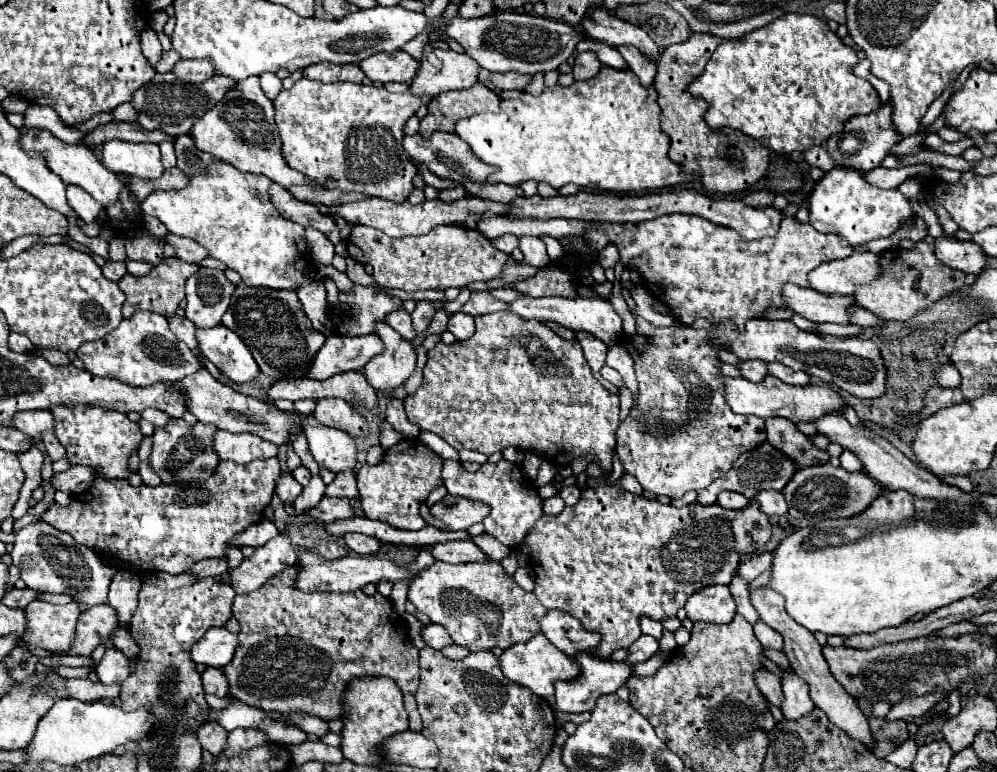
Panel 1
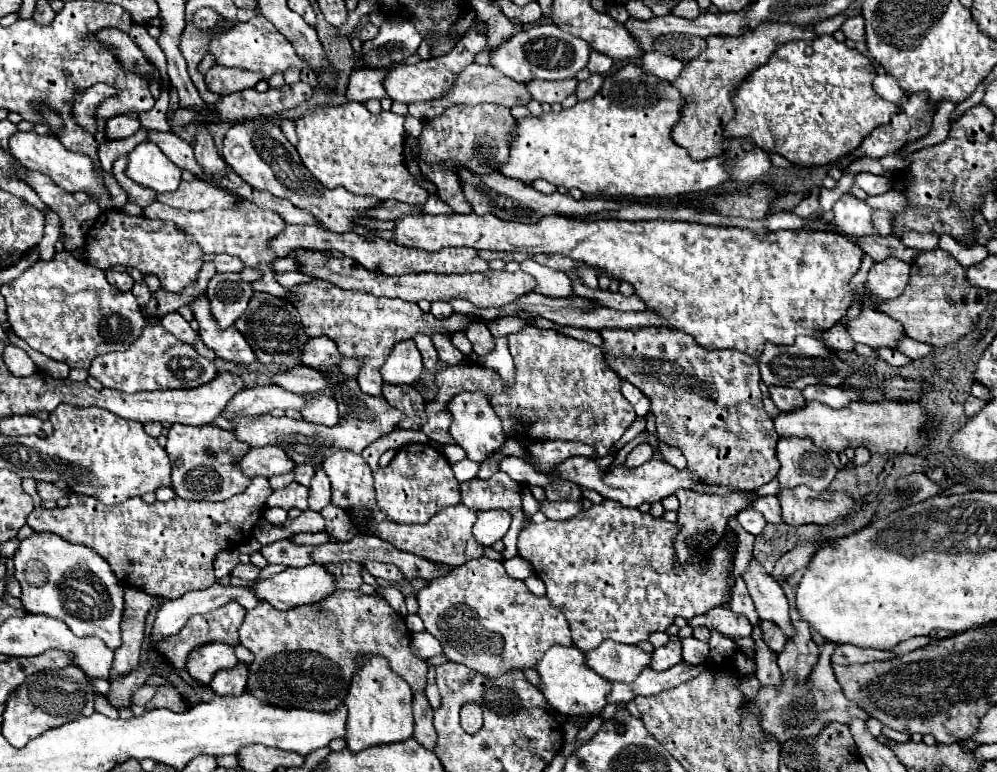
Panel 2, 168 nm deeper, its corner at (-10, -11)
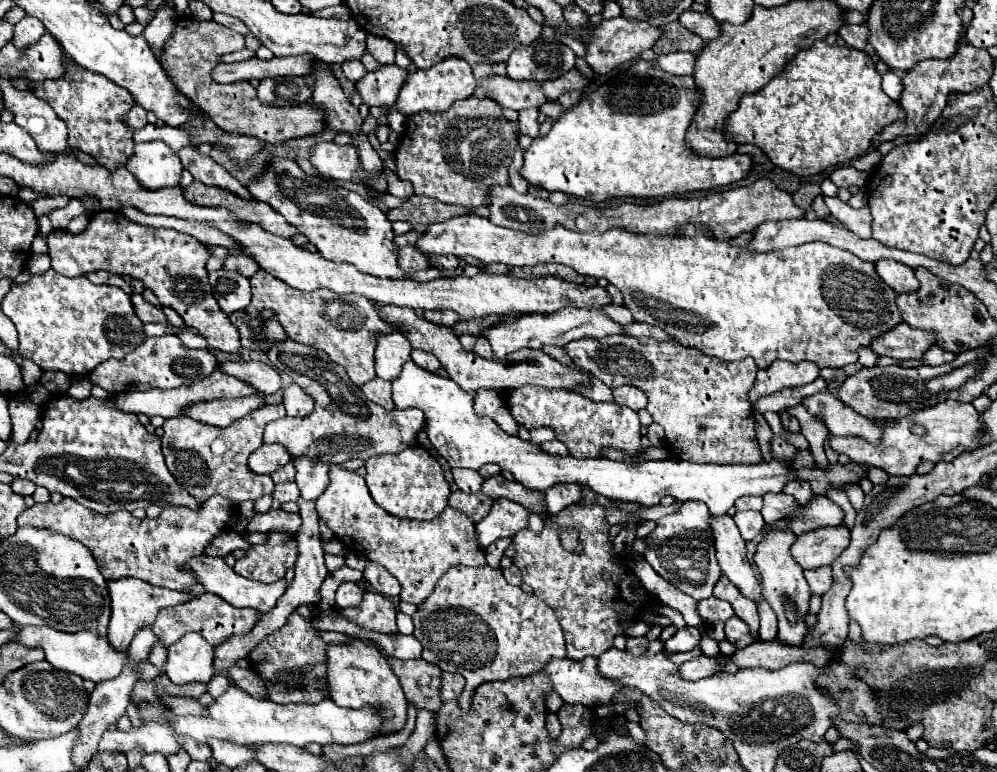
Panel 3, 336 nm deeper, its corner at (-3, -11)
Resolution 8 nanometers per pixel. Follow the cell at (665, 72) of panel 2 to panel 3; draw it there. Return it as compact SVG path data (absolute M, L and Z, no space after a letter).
M675 52L675 54L665 54L653 60L661 70L669 74L693 74L695 68L695 56L689 52Z

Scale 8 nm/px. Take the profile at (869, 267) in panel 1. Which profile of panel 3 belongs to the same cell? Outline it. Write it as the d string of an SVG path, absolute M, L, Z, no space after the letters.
M879 260L877 262L877 272L883 278L883 282L887 282L897 294L905 292L911 294L915 290L919 290L919 282L915 278L915 270L895 262L895 260Z

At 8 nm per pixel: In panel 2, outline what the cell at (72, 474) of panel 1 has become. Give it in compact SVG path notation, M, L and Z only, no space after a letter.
M38 482L38 494L40 494L42 500L54 500L54 502L58 502L60 498L72 496L70 490L60 490L52 482Z

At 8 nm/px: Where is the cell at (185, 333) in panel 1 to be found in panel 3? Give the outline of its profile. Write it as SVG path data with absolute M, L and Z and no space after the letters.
M131 294L131 304L133 304L135 314L137 314L137 318L139 318L141 322L145 322L145 324L147 324L147 322L167 324L163 310L157 308L157 306L153 306L153 304L149 304L149 302L145 302L145 298L143 298L141 294Z

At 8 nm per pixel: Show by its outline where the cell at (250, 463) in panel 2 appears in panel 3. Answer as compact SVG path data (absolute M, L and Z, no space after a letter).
M263 444L259 450L255 450L249 458L249 468L257 474L273 474L269 470L277 470L291 462L289 450L281 444Z

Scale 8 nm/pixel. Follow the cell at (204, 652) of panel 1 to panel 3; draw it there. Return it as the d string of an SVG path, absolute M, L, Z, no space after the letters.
M189 632L167 648L165 676L173 684L209 682L213 674L213 646L201 634Z

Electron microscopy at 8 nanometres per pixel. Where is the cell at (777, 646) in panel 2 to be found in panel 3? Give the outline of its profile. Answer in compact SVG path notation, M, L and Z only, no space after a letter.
M761 600L761 602L757 602L757 610L759 610L759 618L761 618L759 638L763 642L775 640L775 636L777 636L777 616L773 614L773 608L765 600Z

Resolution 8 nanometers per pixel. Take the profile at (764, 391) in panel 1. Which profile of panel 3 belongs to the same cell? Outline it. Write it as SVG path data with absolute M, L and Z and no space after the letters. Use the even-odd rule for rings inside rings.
M947 400L947 402L939 402L933 408L915 410L913 414L909 414L901 420L889 422L885 426L883 440L877 446L871 446L863 438L855 438L855 436L841 438L841 436L831 436L831 434L829 434L829 444L835 452L847 454L853 462L877 466L891 476L911 476L911 474L915 474L915 468L919 462L925 462L925 460L931 460L931 462L947 460L947 462L951 462L953 458L957 458L965 450L981 448L981 442L977 442L977 434L981 434L979 412L971 404ZM911 424L923 424L927 428L927 434L925 436L913 434L909 430Z

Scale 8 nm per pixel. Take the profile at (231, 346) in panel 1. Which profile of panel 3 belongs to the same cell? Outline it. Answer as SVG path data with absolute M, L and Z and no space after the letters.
M99 210L91 216L89 226L81 234L71 234L69 230L53 230L47 236L51 268L63 276L85 276L95 270L107 270L119 276L137 278L149 288L161 302L161 306L173 308L189 328L201 332L209 342L209 348L223 352L237 352L239 332L231 324L227 314L221 314L213 290L209 286L209 276L205 264L209 260L209 250L195 238L169 230L169 228L149 228L129 222L121 212Z

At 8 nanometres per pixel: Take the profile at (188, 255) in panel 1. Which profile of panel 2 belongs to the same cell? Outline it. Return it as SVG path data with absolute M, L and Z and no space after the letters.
M216 254L212 256L212 262L216 264L216 272L240 272L244 268L244 264L228 254Z

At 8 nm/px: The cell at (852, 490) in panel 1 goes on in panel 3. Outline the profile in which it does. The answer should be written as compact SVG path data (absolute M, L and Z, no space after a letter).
M783 492L779 494L765 494L763 496L763 508L761 508L761 514L763 514L763 520L767 524L775 524L777 520L783 520L787 518L791 512L795 512L797 504L791 502L791 498Z

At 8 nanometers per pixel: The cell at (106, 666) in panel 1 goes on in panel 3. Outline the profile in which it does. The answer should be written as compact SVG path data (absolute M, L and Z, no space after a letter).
M137 578L109 580L107 588L109 588L109 596L111 596L111 622L107 628L107 638L117 650L127 650L133 636L137 634L137 630L141 630L141 626L147 626L149 622L153 622L163 606L177 606L177 604L193 598L191 594L183 594L177 590L149 586L147 582L141 582Z

